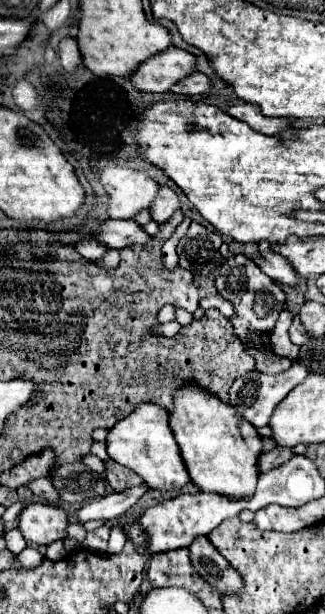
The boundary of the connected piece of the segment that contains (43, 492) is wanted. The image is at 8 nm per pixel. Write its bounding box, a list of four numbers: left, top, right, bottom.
[27,478,59,502]

